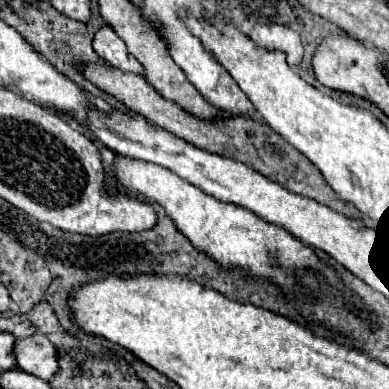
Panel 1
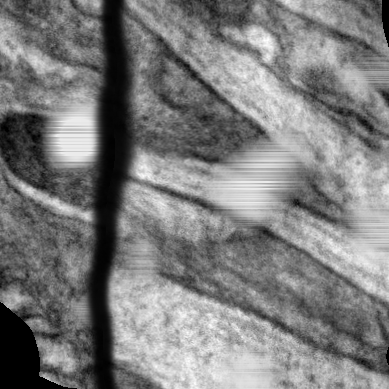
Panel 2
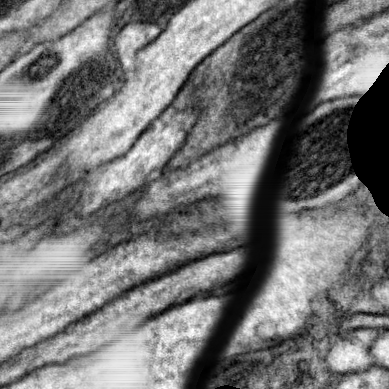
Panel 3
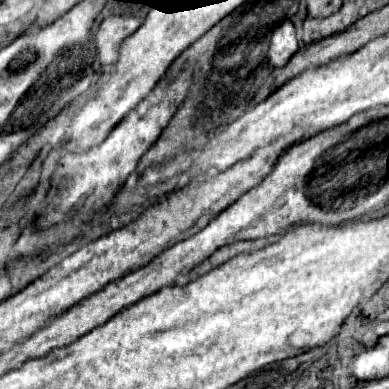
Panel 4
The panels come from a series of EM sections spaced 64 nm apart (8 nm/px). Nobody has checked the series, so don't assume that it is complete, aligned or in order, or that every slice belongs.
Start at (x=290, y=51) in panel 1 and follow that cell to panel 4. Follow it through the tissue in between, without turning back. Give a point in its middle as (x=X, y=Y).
(x=116, y=29)

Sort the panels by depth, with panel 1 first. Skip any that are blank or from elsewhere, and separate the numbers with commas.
1, 2, 3, 4

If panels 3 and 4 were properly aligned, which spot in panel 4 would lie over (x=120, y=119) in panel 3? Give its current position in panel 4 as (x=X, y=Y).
(x=94, y=111)

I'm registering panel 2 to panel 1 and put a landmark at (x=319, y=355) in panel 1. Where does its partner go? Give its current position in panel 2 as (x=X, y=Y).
(x=307, y=356)

